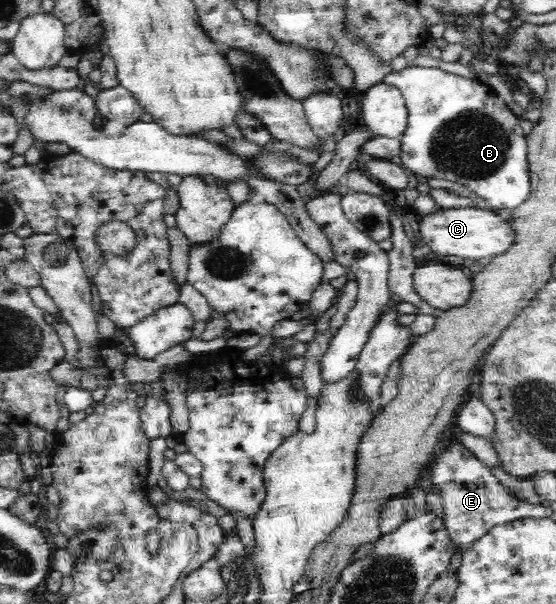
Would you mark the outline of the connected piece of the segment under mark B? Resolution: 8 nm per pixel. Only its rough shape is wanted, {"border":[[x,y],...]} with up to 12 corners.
{"border":[[407,66],[402,166],[496,209],[531,193],[527,136],[491,85]]}

